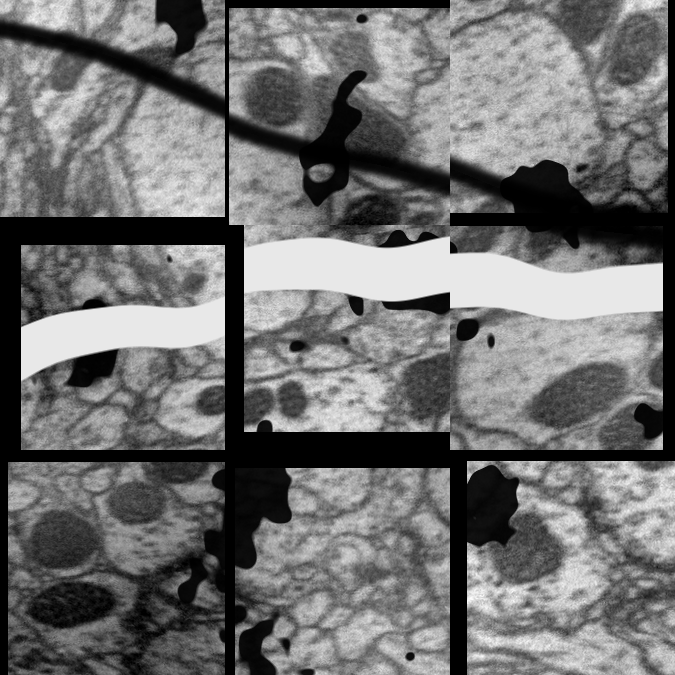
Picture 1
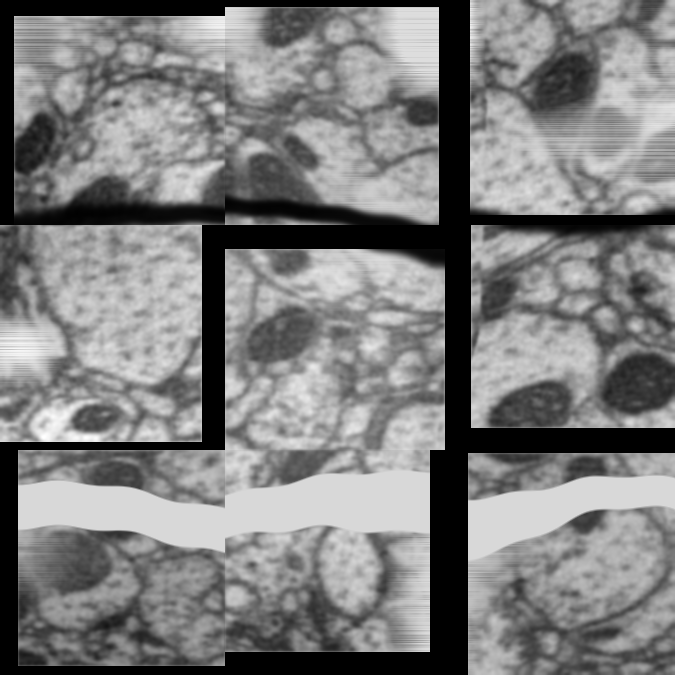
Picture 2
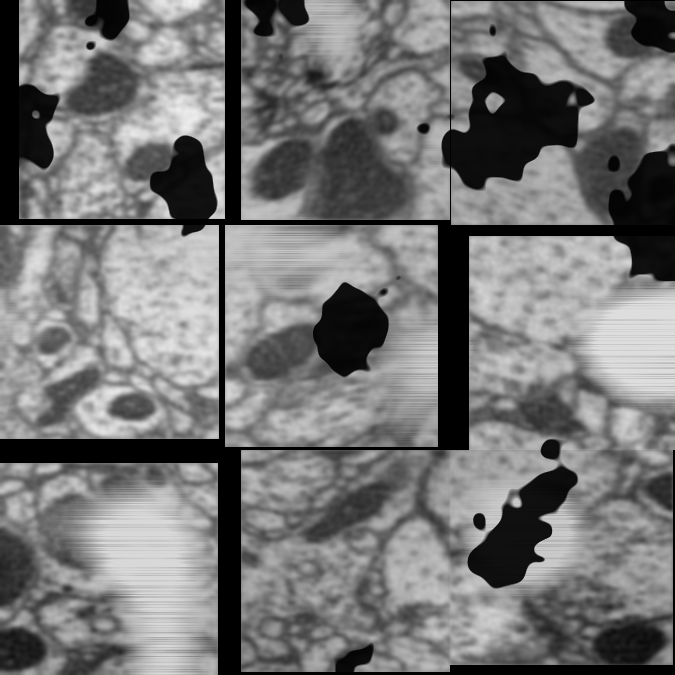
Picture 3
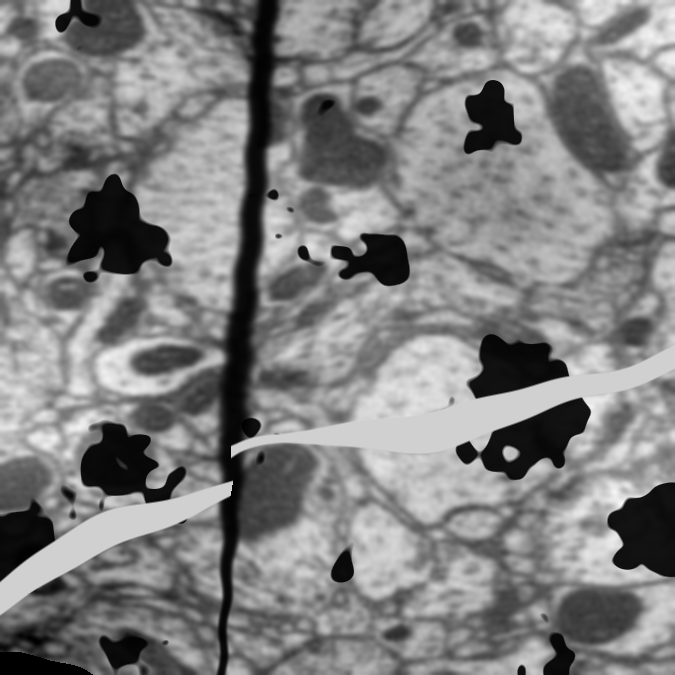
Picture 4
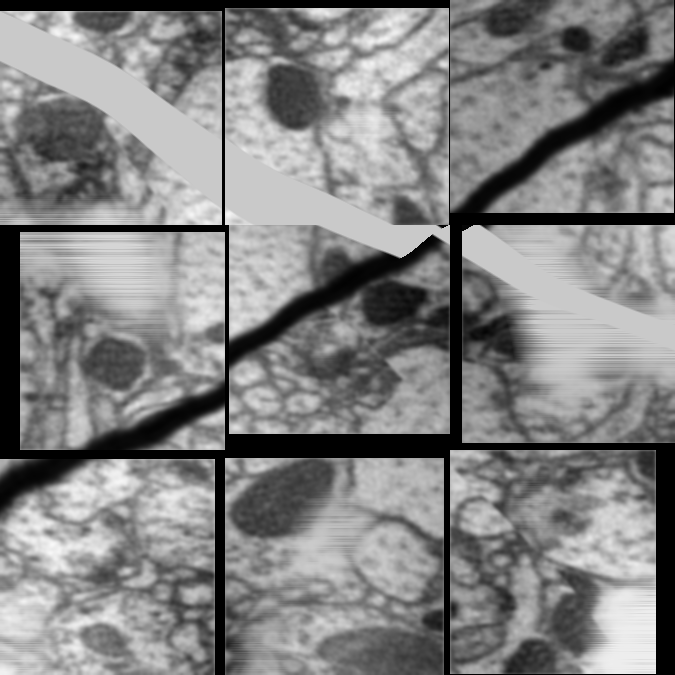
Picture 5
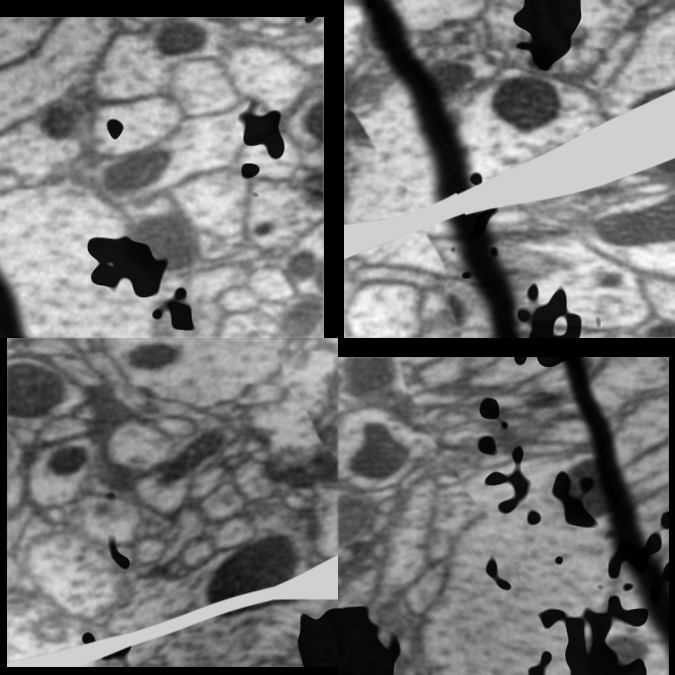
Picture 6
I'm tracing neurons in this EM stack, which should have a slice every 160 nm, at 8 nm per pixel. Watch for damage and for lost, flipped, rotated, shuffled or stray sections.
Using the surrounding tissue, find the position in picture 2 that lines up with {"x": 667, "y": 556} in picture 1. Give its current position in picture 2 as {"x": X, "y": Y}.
{"x": 590, "y": 623}

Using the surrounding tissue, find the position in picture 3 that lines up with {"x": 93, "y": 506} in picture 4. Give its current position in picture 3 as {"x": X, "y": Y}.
{"x": 65, "y": 595}

